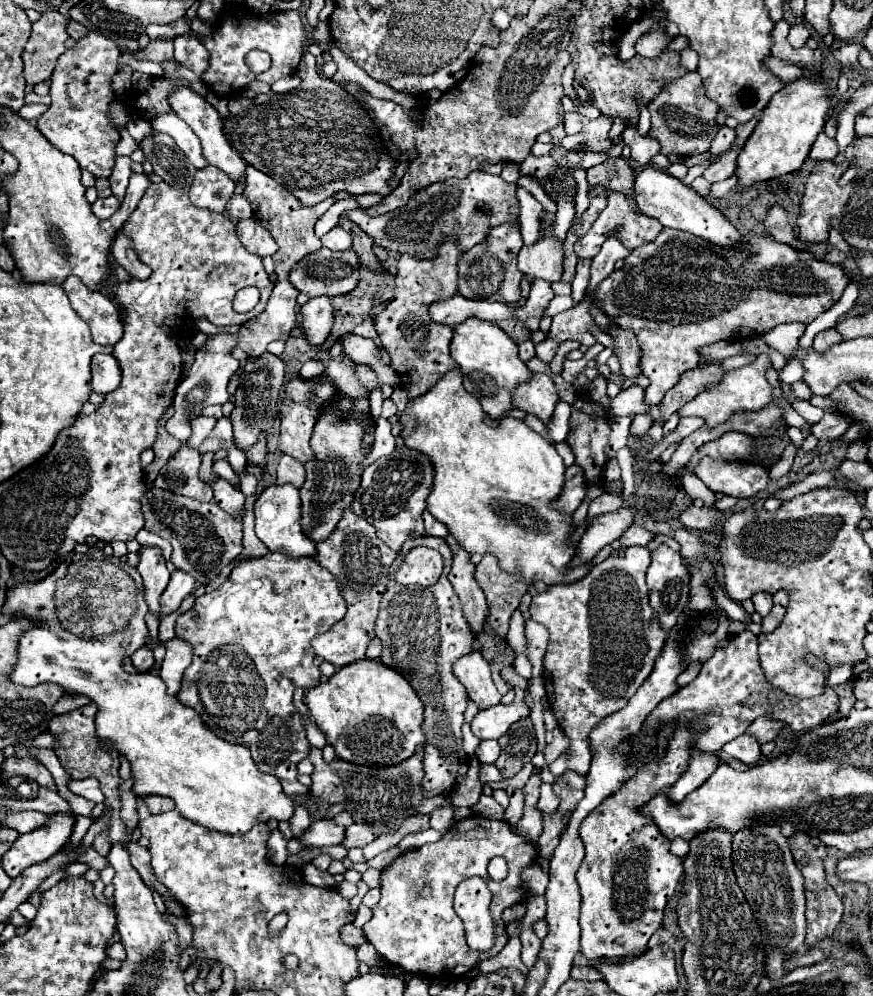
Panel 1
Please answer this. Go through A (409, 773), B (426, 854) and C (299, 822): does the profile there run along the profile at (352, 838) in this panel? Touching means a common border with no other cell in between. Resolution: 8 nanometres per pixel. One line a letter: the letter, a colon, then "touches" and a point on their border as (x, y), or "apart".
A: touches (367, 825)
B: apart
C: apart

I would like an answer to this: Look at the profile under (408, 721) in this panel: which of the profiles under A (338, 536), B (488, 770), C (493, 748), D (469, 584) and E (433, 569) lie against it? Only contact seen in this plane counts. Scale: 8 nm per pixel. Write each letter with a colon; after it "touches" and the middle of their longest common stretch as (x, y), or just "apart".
A: touches (351, 662)
B: apart
C: apart
D: apart
E: apart

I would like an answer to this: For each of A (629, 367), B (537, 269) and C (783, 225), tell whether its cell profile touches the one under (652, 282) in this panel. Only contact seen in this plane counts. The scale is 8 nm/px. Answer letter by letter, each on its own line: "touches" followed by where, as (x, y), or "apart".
A: touches (634, 338)
B: apart
C: touches (784, 243)

